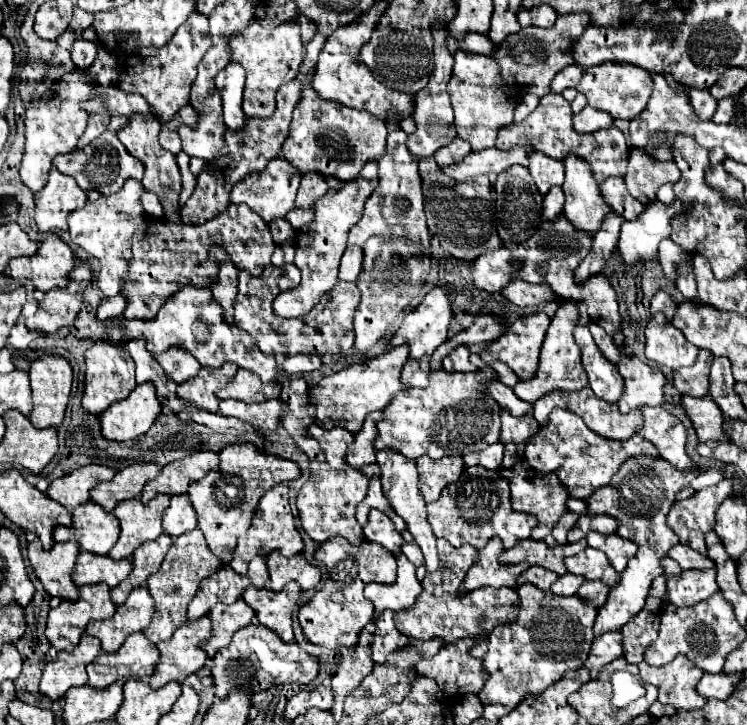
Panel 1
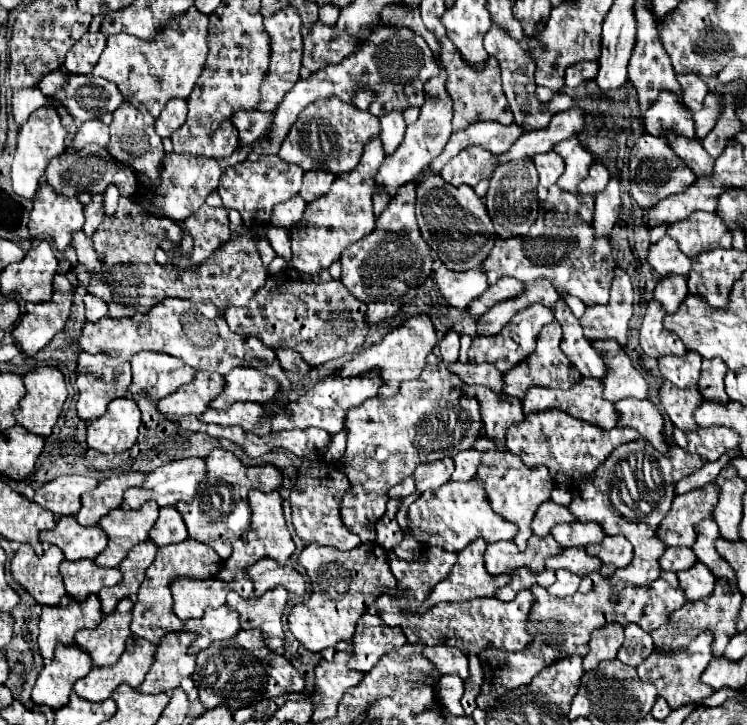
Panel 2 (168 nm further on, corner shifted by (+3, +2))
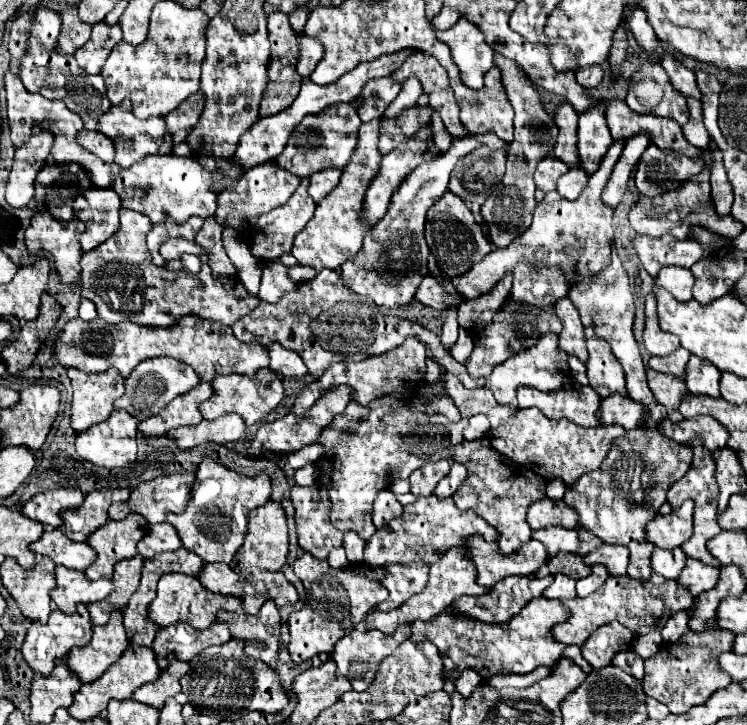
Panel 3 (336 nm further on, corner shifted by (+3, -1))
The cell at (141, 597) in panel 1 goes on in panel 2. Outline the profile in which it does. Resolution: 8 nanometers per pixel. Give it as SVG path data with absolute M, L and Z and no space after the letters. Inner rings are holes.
M122 599L116 607L114 613L110 615L104 615L102 617L102 623L96 627L96 629L80 629L80 633L76 633L76 645L86 651L92 659L92 663L96 667L108 667L108 665L114 665L118 661L118 657L122 655L124 651L124 643L126 639L130 637L130 619L132 619L132 601L130 599Z

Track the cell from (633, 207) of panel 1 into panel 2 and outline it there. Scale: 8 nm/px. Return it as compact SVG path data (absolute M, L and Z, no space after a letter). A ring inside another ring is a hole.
M594 161L588 177L578 185L578 193L596 195L608 185L608 181L610 181L610 171L606 169L606 165L600 161Z

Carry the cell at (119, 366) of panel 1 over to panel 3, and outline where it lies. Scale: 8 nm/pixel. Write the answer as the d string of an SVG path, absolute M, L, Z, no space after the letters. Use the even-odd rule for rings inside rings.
M78 368L68 370L74 388L72 396L72 428L84 432L90 426L108 420L114 400L124 394L124 378L116 370L88 374Z

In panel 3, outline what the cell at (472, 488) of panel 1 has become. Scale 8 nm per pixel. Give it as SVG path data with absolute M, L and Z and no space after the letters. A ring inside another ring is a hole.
M436 494L418 498L414 504L404 508L404 514L396 520L390 520L388 526L378 530L368 542L364 550L364 562L370 566L384 564L406 564L406 562L436 562L450 548L464 546L474 534L480 534L488 542L496 542L500 532L490 526L484 518L480 518L474 510L460 510L454 504L454 498L442 498Z

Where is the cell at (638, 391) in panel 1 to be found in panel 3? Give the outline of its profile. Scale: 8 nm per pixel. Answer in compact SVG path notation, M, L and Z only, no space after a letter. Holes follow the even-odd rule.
M586 332L586 344L588 344L588 364L590 370L590 386L600 392L602 398L610 394L628 396L624 370L620 368L620 362L616 356L612 356L612 350L608 348L608 342L594 336L594 332Z

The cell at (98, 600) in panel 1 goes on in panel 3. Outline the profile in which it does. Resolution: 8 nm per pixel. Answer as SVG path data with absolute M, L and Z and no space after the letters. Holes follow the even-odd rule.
M84 604L78 608L76 614L64 614L60 610L54 610L46 624L40 624L36 620L30 626L28 636L26 636L24 644L22 644L22 654L24 654L26 662L30 664L30 668L34 672L40 672L40 674L48 676L52 672L52 668L54 668L56 658L64 658L72 646L88 644L90 638L92 638L92 622L90 622L90 614L88 614Z

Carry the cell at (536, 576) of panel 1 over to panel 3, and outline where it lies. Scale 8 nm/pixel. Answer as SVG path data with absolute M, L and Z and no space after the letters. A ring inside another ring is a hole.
M508 576L496 582L488 594L464 596L446 610L464 612L484 622L504 622L516 616L528 604L528 600L542 596L552 580L554 576L546 576L542 580L536 576Z

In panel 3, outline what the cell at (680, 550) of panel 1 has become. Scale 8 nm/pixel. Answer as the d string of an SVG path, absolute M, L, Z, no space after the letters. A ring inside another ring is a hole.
M656 548L652 554L652 570L664 578L676 580L686 564L682 548Z

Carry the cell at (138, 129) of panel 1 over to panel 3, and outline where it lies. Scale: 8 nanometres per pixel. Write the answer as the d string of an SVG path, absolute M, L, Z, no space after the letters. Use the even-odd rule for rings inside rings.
M124 100L124 104L112 106L100 120L98 120L98 128L100 132L104 132L116 148L116 164L128 168L134 162L142 160L144 156L158 156L158 154L170 154L172 152L172 136L170 132L164 128L164 120L160 118L148 118L148 120L138 120L132 114L130 104Z

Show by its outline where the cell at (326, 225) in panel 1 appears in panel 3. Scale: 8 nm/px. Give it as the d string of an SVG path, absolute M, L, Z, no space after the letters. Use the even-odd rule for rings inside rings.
M370 120L370 122L362 124L360 132L358 132L356 152L352 154L348 168L344 168L338 186L320 204L316 204L316 212L314 212L312 220L308 222L308 228L304 226L304 230L298 232L294 238L294 246L292 246L290 254L302 266L310 266L316 272L320 272L324 268L334 270L344 260L352 258L360 250L364 236L372 230L372 226L366 220L362 220L360 214L364 210L364 194L380 168L382 156L378 150L378 142L380 142L380 120Z

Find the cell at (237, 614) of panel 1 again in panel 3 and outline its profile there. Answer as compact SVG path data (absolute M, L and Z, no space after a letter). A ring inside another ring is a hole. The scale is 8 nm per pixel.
M178 622L174 626L160 628L152 648L156 652L158 664L162 668L166 668L166 656L170 656L170 654L174 654L178 660L188 662L204 648L214 646L214 644L224 644L230 638L232 636L230 636L228 624L224 624L224 622L214 622L212 626L208 626L204 630L196 630L190 624Z

